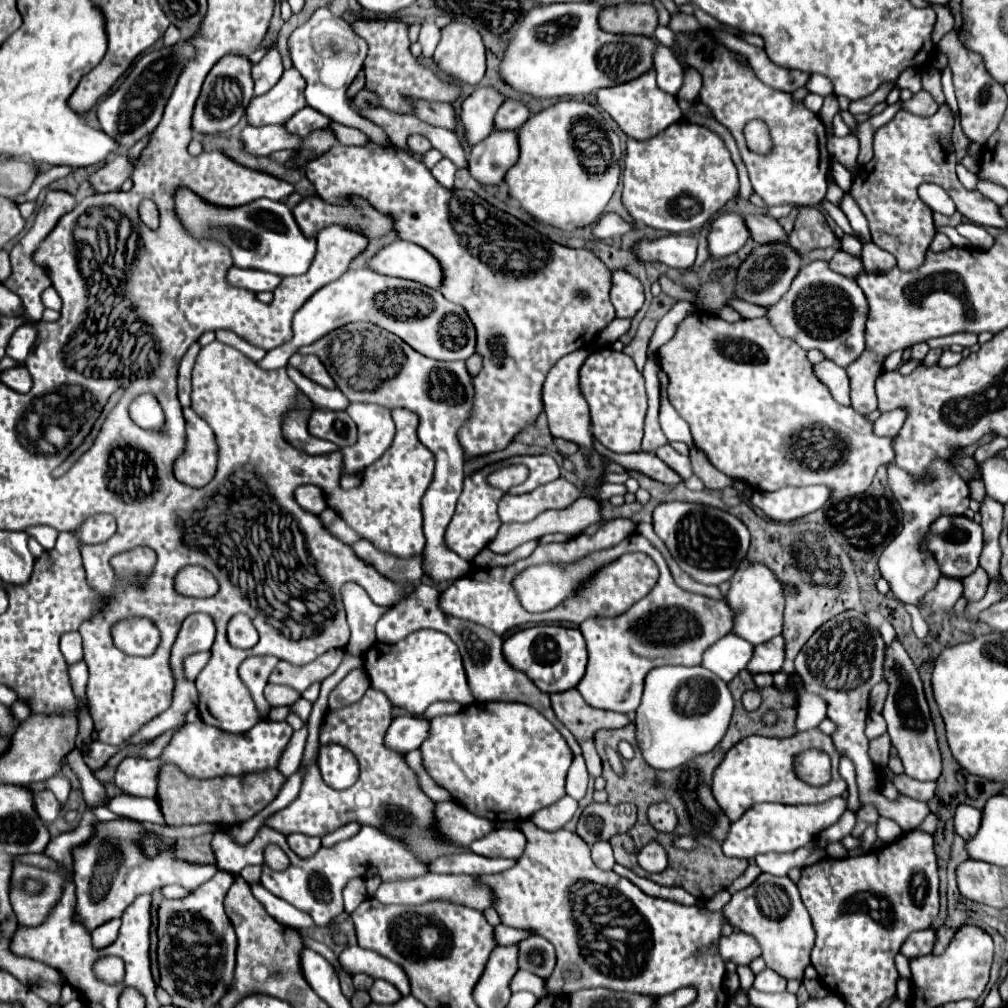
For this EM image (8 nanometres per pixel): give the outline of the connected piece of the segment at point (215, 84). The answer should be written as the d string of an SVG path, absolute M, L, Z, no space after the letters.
M225 56L221 58L205 78L201 94L197 98L191 128L197 134L223 134L231 130L241 116L249 100L253 98L253 78L251 78L251 62L243 56Z

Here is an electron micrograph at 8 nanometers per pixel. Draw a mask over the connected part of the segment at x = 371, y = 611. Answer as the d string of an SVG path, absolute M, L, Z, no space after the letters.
M347 582L341 586L341 598L347 612L347 622L351 628L351 640L345 648L349 654L365 654L375 642L375 624L387 612L385 608L373 604L361 586Z

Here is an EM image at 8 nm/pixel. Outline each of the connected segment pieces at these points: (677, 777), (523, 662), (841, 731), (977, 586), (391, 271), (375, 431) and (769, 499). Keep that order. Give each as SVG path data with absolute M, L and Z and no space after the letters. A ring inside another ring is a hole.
M731 722L729 724L729 732L723 736L721 744L717 744L717 748L713 752L707 752L705 756L697 756L693 760L689 760L689 764L681 764L681 768L673 768L669 772L657 772L653 768L649 768L643 760L643 756L637 752L633 760L623 760L625 764L625 778L619 778L609 762L607 762L607 756L605 756L605 744L611 744L611 738L625 738L629 744L635 744L635 728L633 724L621 728L621 730L601 730L595 734L595 744L597 744L597 752L603 760L603 776L607 780L607 792L609 792L609 802L611 804L619 804L619 802L633 802L637 808L639 808L639 820L637 824L627 832L627 836L633 840L633 852L627 852L623 848L623 842L621 842L621 836L613 836L611 838L611 846L613 846L613 852L615 852L615 862L633 870L635 874L639 876L647 876L649 880L657 882L657 884L663 884L663 886L681 886L685 888L689 894L701 898L701 900L709 900L713 898L717 892L721 890L727 890L731 886L731 882L741 876L747 868L747 860L741 860L741 858L727 858L723 852L721 852L721 844L729 832L729 818L725 816L725 812L717 806L715 798L713 798L713 792L711 792L711 780L713 780L713 770L721 764L725 752L735 746L737 742L741 742L743 738L751 736L751 734L761 734L761 736L775 736L775 738L789 738L793 734L797 734L795 730L795 722L781 722L781 724L775 724L773 728L767 728L763 726L763 722ZM653 802L669 802L675 810L677 810L677 816L679 816L679 826L673 834L659 834L647 820L647 808L653 804ZM679 836L693 836L699 846L697 850L699 852L679 852L679 848L673 846L675 838ZM651 840L657 840L665 846L667 854L669 854L669 866L659 872L659 874L649 874L645 872L639 864L637 864L637 850L641 850L641 846L645 846L647 842Z
M539 624L507 636L503 642L503 652L515 668L523 670L535 682L535 686L547 694L575 688L581 682L587 666L587 648L581 630L557 624Z
M847 610L817 628L817 632L805 642L795 660L795 672L809 692L819 694L827 702L827 718L837 724L837 732L831 736L833 744L855 764L861 802L875 804L881 816L895 820L901 830L911 830L917 828L929 814L927 804L909 796L899 796L895 802L887 800L879 790L879 774L867 754L869 740L865 736L865 720L869 714L869 692L877 682L883 680L883 660L885 644L877 628L869 626L869 620L863 612Z
M977 568L973 574L969 574L965 580L963 580L963 596L969 600L969 602L977 602L985 596L987 592L987 586L989 586L989 578L985 576L985 570L983 568Z
M395 240L381 248L373 258L367 260L367 266L379 274L407 278L429 288L439 288L443 278L441 266L427 250L403 240Z
M349 404L347 414L359 428L355 446L343 448L343 474L361 474L383 456L395 436L391 412L379 404Z
M805 486L805 488L781 488L777 492L755 492L751 502L761 508L771 520L793 522L809 512L815 512L829 500L829 488Z

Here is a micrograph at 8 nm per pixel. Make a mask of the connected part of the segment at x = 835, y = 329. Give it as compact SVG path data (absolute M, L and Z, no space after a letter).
M811 262L801 266L791 288L785 296L769 308L767 318L781 336L793 338L801 348L817 348L825 358L837 366L847 368L865 350L865 322L867 322L867 298L853 278L831 272L827 262Z

